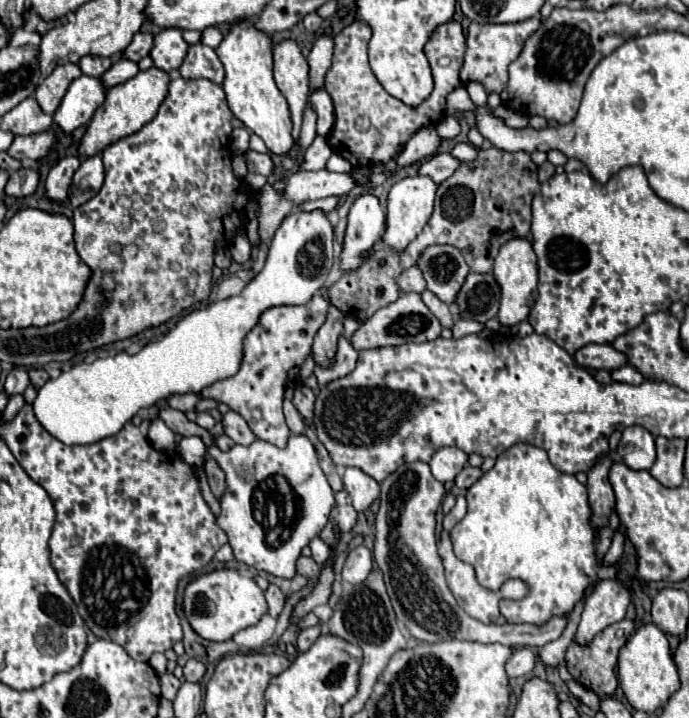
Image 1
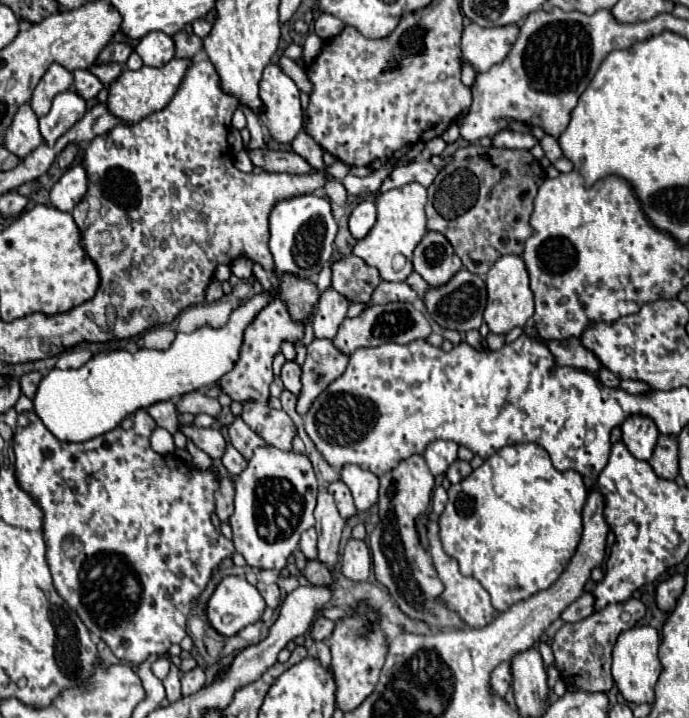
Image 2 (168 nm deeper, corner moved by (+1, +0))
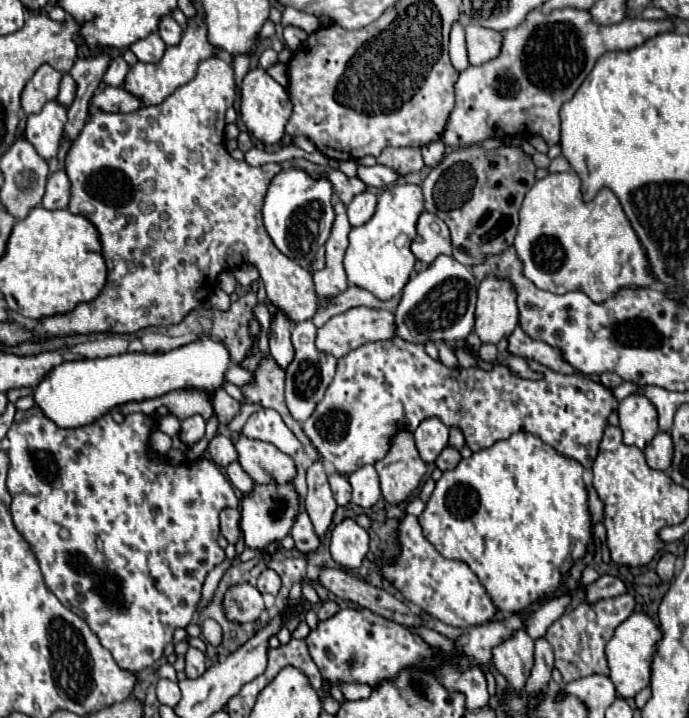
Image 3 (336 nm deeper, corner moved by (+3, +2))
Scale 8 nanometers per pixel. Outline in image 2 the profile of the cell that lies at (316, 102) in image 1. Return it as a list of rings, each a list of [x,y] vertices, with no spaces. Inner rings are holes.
[[[281,57],[277,63],[279,63],[281,69],[297,83],[297,87],[299,87],[303,93],[307,93],[307,95],[313,93],[313,83],[309,83],[309,77],[305,75],[305,67],[301,67],[299,63],[295,63],[295,61],[289,59],[289,57]]]

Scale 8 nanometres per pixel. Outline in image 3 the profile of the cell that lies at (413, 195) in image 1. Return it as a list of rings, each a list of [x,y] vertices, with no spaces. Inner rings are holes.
[[[401,183],[401,185],[385,189],[379,195],[375,215],[367,223],[353,227],[349,233],[349,247],[343,259],[343,267],[345,267],[349,283],[371,291],[381,301],[399,297],[417,261],[415,255],[411,253],[411,243],[419,239],[415,233],[415,223],[423,209],[425,209],[423,193],[419,185]],[[397,235],[408,237],[406,244],[401,248],[397,248],[395,243]]]

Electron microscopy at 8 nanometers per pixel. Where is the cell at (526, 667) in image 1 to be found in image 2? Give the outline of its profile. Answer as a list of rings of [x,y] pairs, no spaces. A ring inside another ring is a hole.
[[[505,661],[501,663],[493,673],[491,673],[491,689],[493,693],[497,695],[505,695],[511,687],[511,681],[513,681],[513,675],[511,675],[511,663]]]

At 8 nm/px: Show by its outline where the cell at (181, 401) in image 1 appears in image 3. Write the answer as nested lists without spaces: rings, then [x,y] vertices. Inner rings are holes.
[[[217,389],[217,391],[213,393],[211,405],[213,405],[213,409],[217,411],[217,415],[219,415],[219,419],[221,419],[223,423],[229,423],[229,421],[239,413],[239,409],[241,409],[241,403],[235,401],[233,397],[229,397],[223,389]]]

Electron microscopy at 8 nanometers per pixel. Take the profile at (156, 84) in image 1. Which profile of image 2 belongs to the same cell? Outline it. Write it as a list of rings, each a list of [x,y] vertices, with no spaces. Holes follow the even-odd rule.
[[[171,59],[169,63],[165,63],[163,67],[147,67],[143,65],[139,71],[131,71],[131,69],[125,69],[107,89],[107,107],[109,111],[113,111],[113,115],[117,115],[117,119],[121,119],[123,123],[127,125],[135,125],[139,123],[143,117],[155,113],[155,111],[161,111],[169,101],[171,97],[175,95],[187,67],[189,67],[191,61],[187,59]]]

